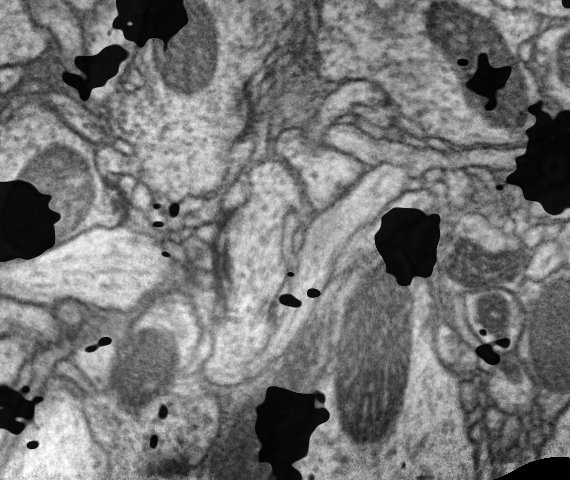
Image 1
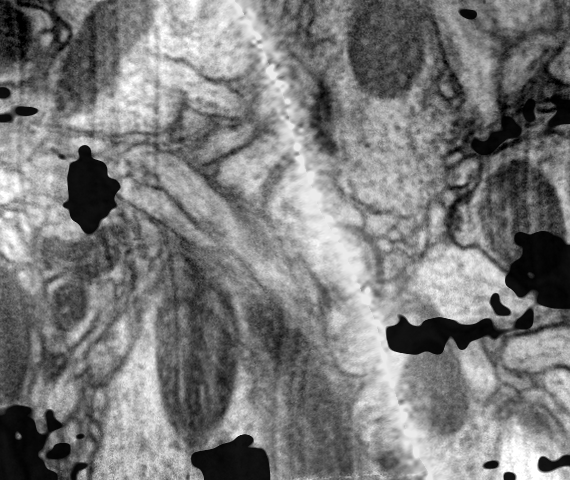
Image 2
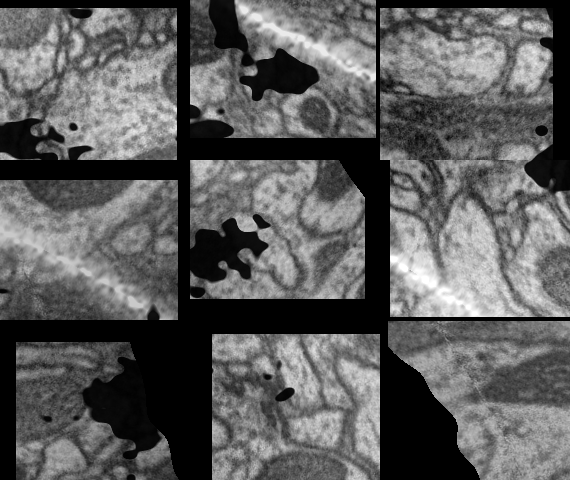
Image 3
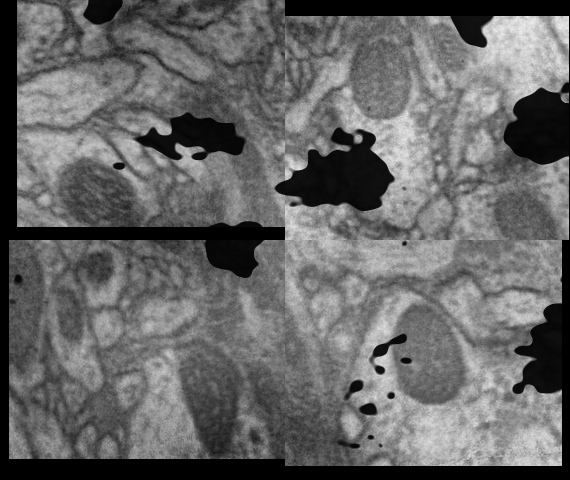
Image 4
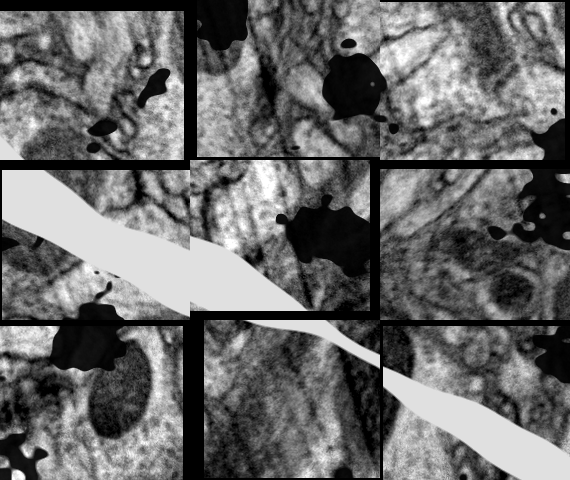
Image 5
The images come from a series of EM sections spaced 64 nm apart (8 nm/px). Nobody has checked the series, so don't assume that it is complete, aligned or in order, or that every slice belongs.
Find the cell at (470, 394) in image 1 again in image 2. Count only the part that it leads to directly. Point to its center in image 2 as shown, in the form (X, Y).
(99, 401)

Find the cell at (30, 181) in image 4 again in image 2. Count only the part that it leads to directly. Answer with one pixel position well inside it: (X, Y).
(0, 186)

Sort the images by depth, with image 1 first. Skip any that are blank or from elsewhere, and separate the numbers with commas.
1, 2, 5, 3, 4

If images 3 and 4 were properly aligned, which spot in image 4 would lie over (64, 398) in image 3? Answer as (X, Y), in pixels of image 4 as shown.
(382, 55)

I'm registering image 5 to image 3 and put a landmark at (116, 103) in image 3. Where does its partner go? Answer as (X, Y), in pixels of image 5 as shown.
(179, 126)

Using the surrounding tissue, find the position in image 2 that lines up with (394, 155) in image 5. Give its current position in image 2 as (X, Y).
(173, 152)

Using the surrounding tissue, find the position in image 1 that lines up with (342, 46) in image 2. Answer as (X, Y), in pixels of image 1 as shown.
(222, 55)

